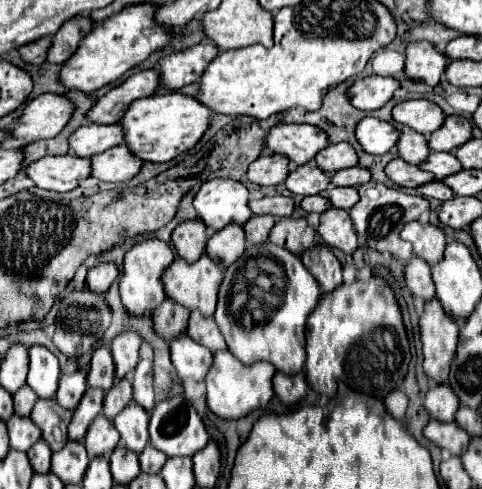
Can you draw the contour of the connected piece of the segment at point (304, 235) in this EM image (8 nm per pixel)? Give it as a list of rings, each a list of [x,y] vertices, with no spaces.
[[[282,218],[270,230],[268,240],[276,246],[286,248],[288,252],[300,256],[304,250],[314,246],[314,230],[304,218]]]

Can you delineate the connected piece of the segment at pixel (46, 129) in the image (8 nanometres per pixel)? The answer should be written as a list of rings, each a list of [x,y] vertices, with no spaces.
[[[42,94],[26,104],[22,116],[10,130],[12,138],[20,138],[26,144],[44,138],[54,138],[72,116],[72,102],[66,96]]]

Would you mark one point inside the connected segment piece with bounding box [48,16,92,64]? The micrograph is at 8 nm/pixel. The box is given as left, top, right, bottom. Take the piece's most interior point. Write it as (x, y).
(68, 37)

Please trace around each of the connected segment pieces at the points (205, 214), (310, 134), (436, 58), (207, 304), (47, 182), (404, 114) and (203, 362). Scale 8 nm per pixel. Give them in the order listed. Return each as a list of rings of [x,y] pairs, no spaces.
[[[228,178],[204,182],[192,204],[210,232],[218,232],[232,222],[242,226],[252,218],[252,212],[248,210],[246,186]]]
[[[276,124],[264,138],[264,146],[270,152],[282,154],[298,166],[310,162],[326,144],[324,130],[310,124]]]
[[[410,42],[406,46],[404,72],[410,80],[438,86],[446,66],[448,58],[444,58],[444,54],[438,52],[434,46],[428,46],[428,42]]]
[[[206,254],[194,264],[174,258],[162,274],[162,286],[166,298],[188,310],[200,310],[202,316],[212,316],[216,310],[218,288],[222,282],[222,272],[216,262]]]
[[[44,156],[26,168],[26,176],[42,190],[68,192],[90,176],[90,160],[64,156]]]
[[[406,100],[392,108],[392,118],[424,136],[432,134],[444,124],[444,112],[428,100]]]
[[[180,334],[170,342],[170,358],[180,380],[204,380],[204,374],[208,374],[212,366],[212,352],[204,350],[198,342],[192,342],[186,334]]]

